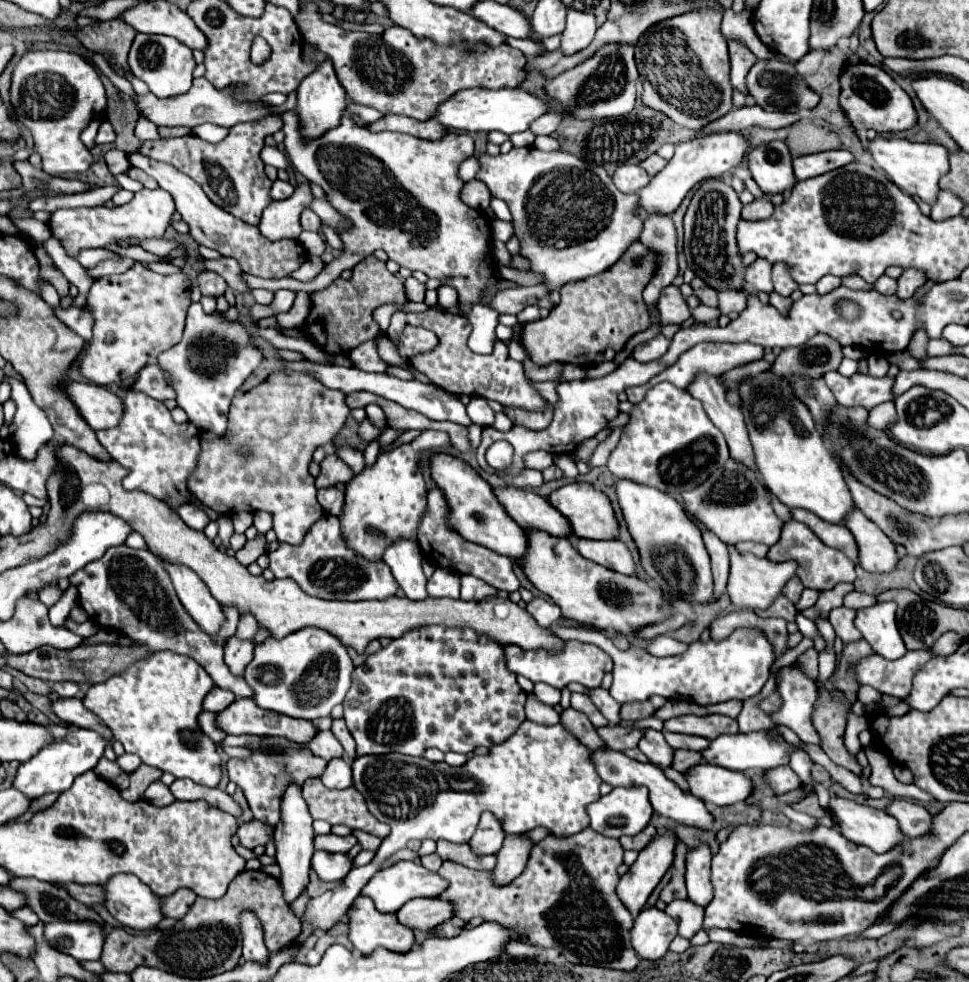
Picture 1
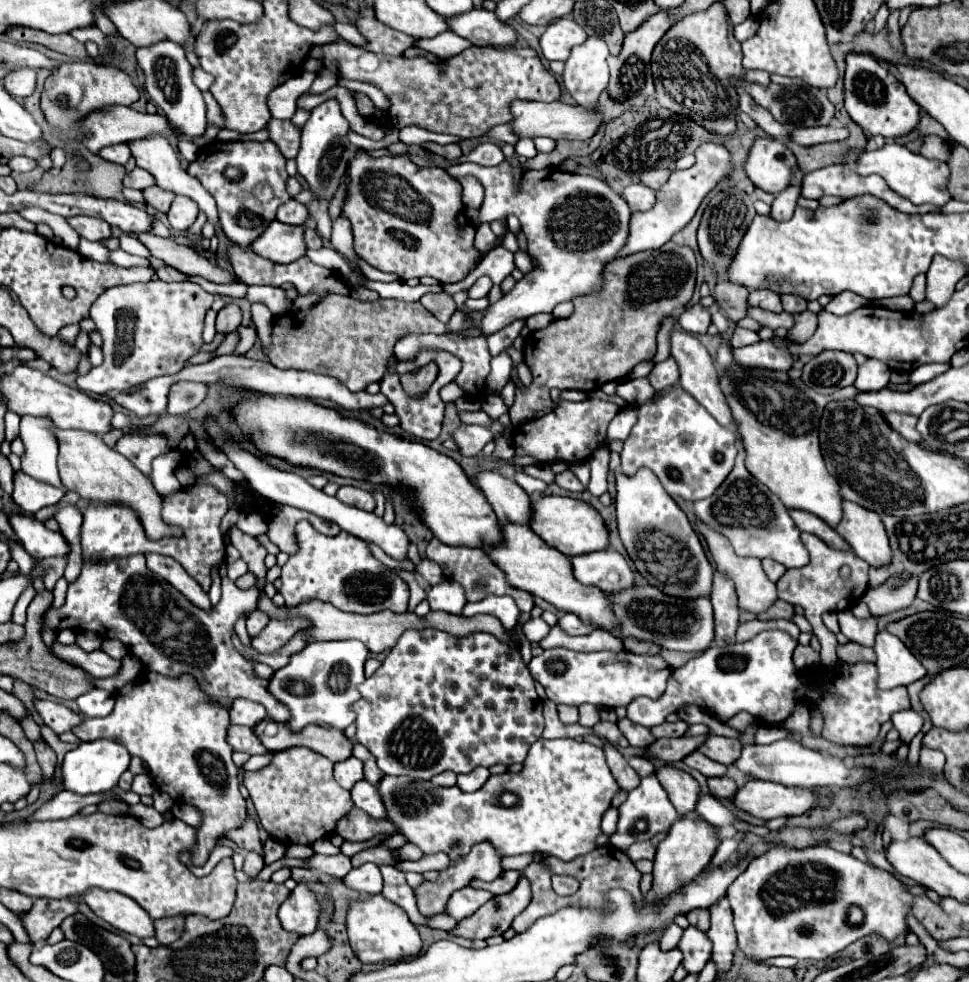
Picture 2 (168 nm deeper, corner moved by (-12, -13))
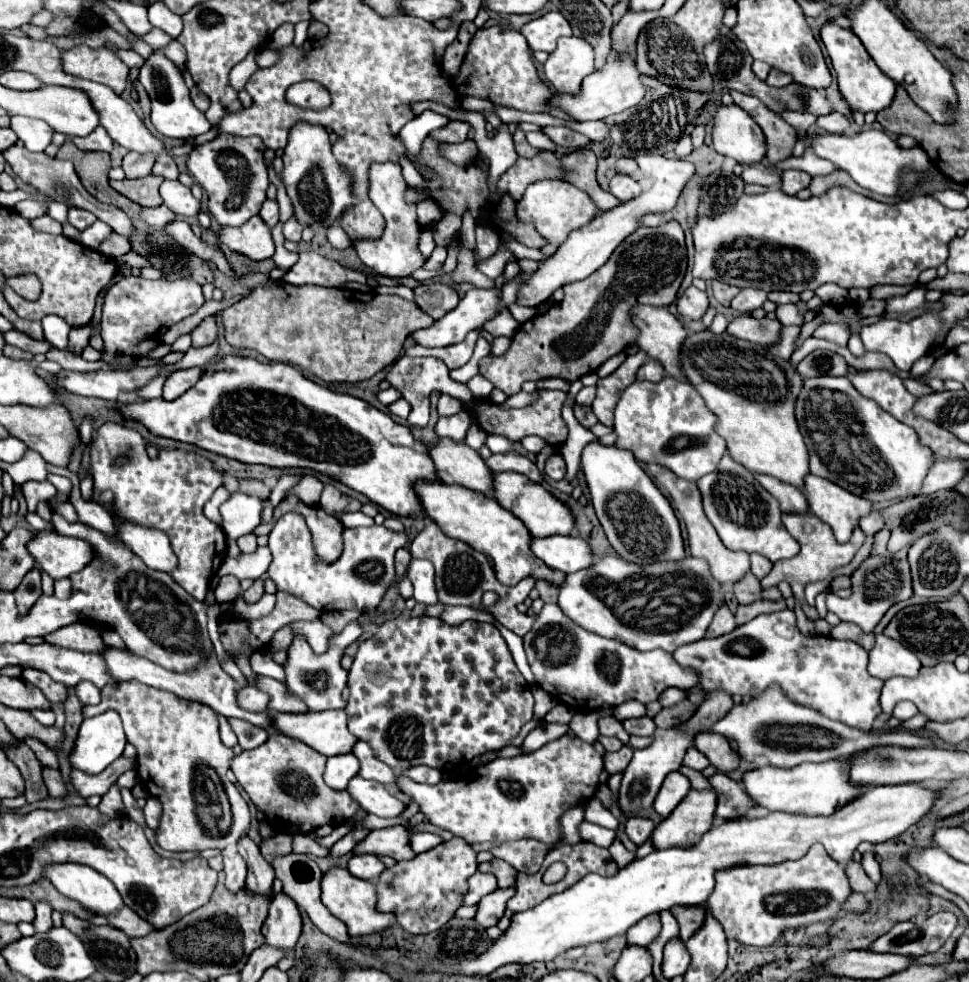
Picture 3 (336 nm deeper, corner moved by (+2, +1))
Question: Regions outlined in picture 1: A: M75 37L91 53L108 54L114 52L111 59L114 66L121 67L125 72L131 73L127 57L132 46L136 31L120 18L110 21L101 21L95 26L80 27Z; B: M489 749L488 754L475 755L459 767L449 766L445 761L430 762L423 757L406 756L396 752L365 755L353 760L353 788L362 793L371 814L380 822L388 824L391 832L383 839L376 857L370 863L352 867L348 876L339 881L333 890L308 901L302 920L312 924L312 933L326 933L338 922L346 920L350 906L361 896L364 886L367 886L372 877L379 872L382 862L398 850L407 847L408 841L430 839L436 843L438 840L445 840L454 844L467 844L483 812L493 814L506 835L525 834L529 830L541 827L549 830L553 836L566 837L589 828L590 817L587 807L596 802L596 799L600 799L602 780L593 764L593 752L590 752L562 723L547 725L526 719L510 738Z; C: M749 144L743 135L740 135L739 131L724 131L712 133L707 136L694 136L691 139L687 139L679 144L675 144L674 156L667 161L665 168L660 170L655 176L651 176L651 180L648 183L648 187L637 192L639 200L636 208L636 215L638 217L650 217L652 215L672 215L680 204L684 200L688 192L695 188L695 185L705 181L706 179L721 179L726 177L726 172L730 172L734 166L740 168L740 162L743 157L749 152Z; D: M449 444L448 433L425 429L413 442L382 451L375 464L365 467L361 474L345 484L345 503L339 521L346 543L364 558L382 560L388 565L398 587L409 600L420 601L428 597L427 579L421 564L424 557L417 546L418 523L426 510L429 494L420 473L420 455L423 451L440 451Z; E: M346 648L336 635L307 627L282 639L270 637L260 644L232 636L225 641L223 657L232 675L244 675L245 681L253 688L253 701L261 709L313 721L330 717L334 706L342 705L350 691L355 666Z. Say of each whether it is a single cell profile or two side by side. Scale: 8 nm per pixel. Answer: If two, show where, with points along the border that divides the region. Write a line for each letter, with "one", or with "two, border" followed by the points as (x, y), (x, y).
A: one
B: one
C: one
D: two, border (416, 539), (398, 537), (383, 550), (382, 559)
E: two, border (255, 644), (252, 658), (243, 669), (244, 674)

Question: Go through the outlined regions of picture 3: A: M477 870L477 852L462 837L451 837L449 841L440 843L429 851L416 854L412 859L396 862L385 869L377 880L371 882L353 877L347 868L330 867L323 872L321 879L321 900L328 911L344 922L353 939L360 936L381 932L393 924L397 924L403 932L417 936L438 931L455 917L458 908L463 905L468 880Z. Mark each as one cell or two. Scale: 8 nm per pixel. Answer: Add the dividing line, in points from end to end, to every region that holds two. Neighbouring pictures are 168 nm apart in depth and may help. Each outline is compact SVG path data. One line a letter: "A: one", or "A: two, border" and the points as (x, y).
A: two, border (374, 881), (374, 907), (380, 912), (390, 913), (394, 917), (395, 923)

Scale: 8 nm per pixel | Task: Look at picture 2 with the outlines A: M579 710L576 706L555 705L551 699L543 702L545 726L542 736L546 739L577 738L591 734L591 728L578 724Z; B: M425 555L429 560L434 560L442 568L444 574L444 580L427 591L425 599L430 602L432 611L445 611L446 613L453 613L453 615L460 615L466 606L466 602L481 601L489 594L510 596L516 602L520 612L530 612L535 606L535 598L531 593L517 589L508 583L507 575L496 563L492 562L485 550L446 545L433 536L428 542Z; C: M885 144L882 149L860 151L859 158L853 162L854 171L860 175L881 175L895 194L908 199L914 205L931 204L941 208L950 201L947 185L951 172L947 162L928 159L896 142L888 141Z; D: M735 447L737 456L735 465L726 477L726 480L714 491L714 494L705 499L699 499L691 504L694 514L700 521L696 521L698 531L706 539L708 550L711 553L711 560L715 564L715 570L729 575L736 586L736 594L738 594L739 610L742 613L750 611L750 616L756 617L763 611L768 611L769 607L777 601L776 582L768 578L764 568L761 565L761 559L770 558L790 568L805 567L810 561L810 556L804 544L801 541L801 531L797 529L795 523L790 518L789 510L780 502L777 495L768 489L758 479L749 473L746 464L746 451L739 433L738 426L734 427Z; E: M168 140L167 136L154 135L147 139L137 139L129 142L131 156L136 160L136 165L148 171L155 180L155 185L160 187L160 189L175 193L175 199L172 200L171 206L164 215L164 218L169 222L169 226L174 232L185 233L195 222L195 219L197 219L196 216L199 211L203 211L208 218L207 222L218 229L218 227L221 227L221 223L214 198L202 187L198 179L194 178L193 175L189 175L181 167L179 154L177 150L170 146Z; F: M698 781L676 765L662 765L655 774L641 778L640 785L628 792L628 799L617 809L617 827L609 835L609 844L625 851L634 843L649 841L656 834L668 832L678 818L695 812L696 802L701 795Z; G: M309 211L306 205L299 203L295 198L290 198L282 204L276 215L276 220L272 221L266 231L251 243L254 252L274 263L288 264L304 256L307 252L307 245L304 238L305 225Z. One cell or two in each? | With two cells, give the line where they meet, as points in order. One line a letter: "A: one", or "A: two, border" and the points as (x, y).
A: two, border (557, 705), (558, 717), (563, 722), (577, 722)
B: two, border (444, 578), (455, 580), (463, 588), (467, 601)
C: one
D: two, border (699, 521), (719, 532), (741, 556), (756, 556), (760, 560)
E: two, border (175, 196), (177, 194), (187, 196), (199, 210)
F: two, border (655, 774), (667, 796), (679, 817)
G: two, border (276, 220), (289, 224), (303, 224)

